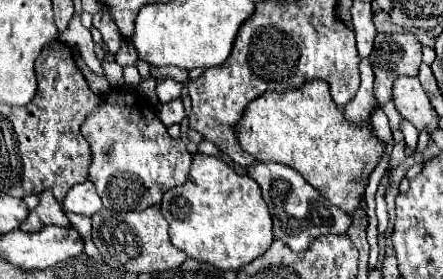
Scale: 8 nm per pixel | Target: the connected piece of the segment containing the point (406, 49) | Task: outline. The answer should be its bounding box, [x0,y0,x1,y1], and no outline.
[370,33,422,105]

